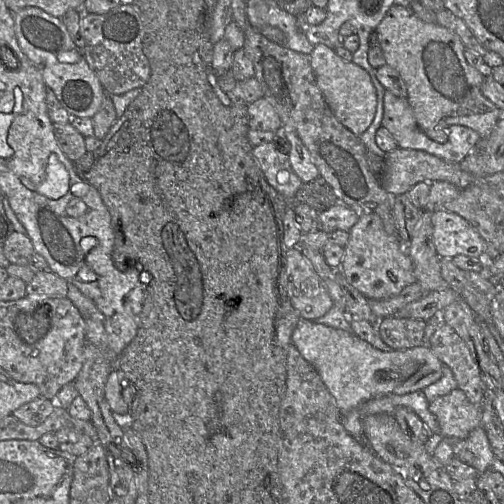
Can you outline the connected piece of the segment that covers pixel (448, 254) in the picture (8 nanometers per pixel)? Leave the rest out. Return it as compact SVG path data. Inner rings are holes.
M437 209L432 212L433 242L441 258L452 259L457 255L480 258L486 252L486 242L476 228L458 214Z

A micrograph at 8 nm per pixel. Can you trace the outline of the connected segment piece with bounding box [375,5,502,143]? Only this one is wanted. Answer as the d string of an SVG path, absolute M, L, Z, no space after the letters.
M393 6L376 28L386 65L397 70L407 86L407 100L419 128L432 140L445 143L452 125L468 127L485 139L494 131L501 110L481 91L486 78L466 60L460 37L438 23L424 22L410 7Z

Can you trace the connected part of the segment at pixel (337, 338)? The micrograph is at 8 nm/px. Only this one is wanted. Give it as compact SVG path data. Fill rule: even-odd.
M299 320L292 333L291 344L318 372L341 414L383 395L404 395L422 391L440 380L445 367L428 346L384 352L352 332L311 320Z

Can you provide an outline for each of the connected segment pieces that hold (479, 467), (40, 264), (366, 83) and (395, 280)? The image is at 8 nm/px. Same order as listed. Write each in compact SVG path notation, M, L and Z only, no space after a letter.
M479 427L473 430L466 440L459 439L444 439L449 440L451 446L453 447L453 452L455 457L458 456L463 463L470 465L475 468L479 474L492 470L493 462L497 459L491 449L489 440L485 431Z
M14 231L4 242L2 249L10 263L29 267L34 272L49 271L46 260L35 250L27 234Z
M324 44L314 46L310 54L317 85L336 118L356 136L361 136L374 120L377 93L369 73L354 62L343 60Z
M375 213L360 215L349 231L349 240L344 247L339 269L348 283L368 300L395 296L416 281L413 263L405 244L398 235L391 235L385 231L381 218Z

